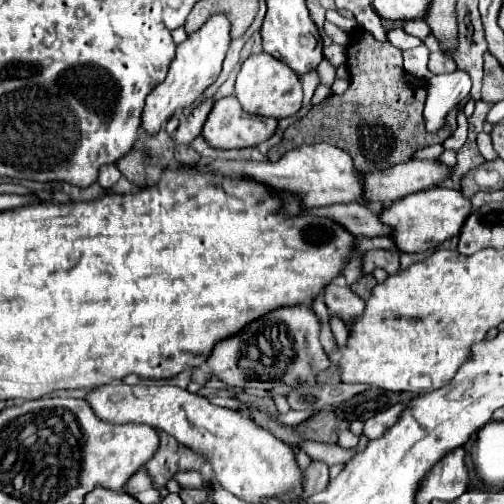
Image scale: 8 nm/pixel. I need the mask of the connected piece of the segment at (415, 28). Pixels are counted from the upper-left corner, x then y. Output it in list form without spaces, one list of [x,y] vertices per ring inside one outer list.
[[[407,19],[407,21],[403,23],[403,31],[409,33],[409,35],[415,35],[415,37],[419,37],[419,39],[425,39],[425,37],[429,35],[427,25],[423,25],[421,19]]]

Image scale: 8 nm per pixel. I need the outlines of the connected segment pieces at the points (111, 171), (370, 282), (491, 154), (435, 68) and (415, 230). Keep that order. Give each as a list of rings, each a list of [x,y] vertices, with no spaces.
[[[117,165],[101,167],[101,171],[99,171],[99,181],[97,181],[97,183],[99,183],[105,191],[109,191],[109,189],[119,181],[119,177],[121,177],[121,173],[119,173]]]
[[[363,275],[357,283],[353,283],[353,285],[355,285],[355,293],[357,293],[363,301],[367,301],[367,299],[369,299],[369,293],[371,293],[371,289],[373,289],[375,283],[377,283],[377,281],[373,279],[373,275]]]
[[[479,133],[477,147],[479,147],[479,153],[485,157],[485,161],[495,161],[499,157],[491,145],[491,135],[487,135],[487,133]]]
[[[437,51],[437,53],[431,53],[429,55],[429,71],[431,73],[451,73],[451,71],[455,71],[457,67],[455,67],[455,61],[451,59],[451,57],[447,57],[447,55],[443,55],[441,51]]]
[[[431,187],[427,191],[419,191],[415,195],[407,195],[379,213],[381,223],[391,227],[391,239],[401,253],[421,253],[437,247],[449,237],[459,235],[465,219],[471,213],[471,201],[461,195],[457,189],[441,189]]]

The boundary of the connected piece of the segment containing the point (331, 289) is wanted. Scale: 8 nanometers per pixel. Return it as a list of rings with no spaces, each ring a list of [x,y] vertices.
[[[329,283],[323,289],[323,299],[329,311],[341,315],[345,323],[351,323],[357,315],[363,313],[363,307],[365,307],[365,303],[347,285],[339,287],[335,283]]]

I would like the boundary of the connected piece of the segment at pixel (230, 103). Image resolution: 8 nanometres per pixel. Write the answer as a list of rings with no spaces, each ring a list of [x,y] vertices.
[[[223,97],[215,101],[205,127],[203,137],[217,149],[255,147],[267,141],[275,133],[277,121],[271,117],[249,115],[241,109],[235,97]]]

